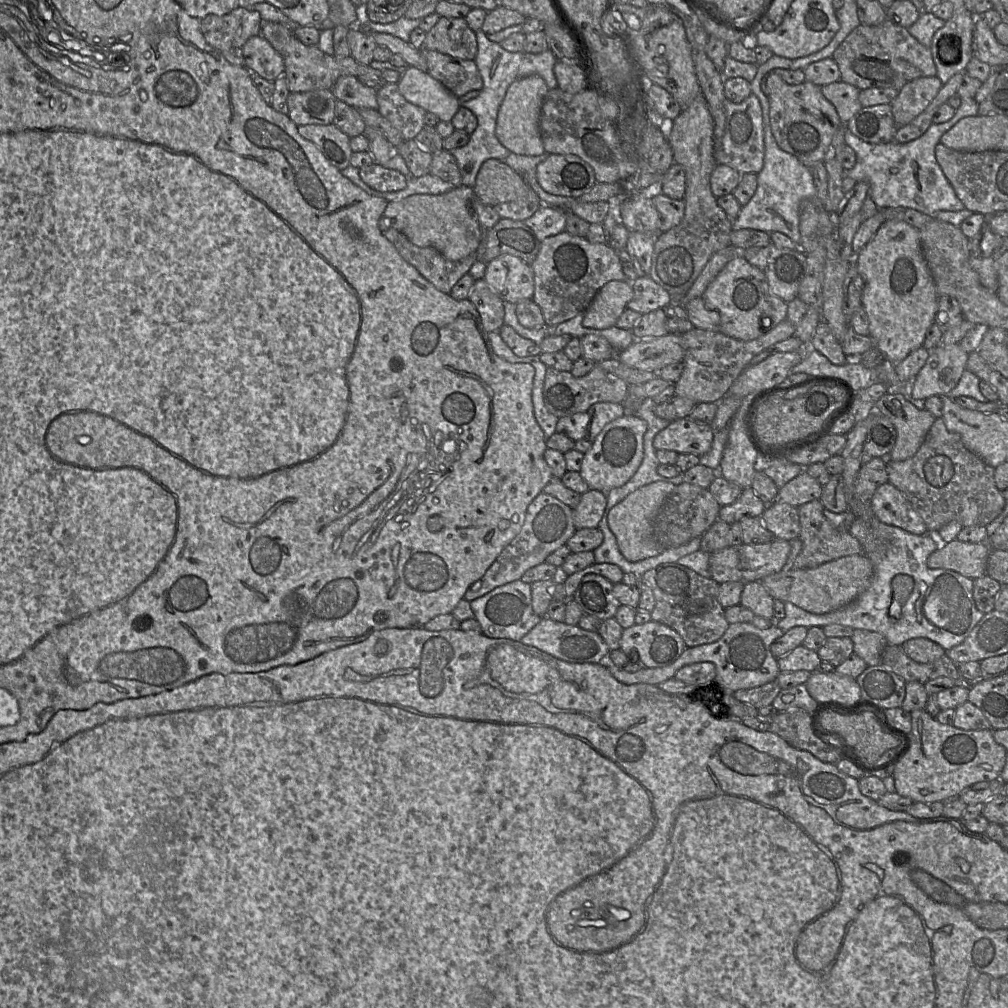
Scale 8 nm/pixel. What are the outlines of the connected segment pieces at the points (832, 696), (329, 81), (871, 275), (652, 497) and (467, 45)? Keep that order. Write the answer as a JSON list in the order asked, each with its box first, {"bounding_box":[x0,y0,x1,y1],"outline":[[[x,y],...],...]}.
[{"bounding_box":[805,672,865,706],"outline":[[[811,672],[805,683],[812,698],[820,705],[841,704],[857,706],[865,700],[861,697],[861,690],[856,679],[832,672]]]},{"bounding_box":[260,21,382,92],"outline":[[[263,21],[260,35],[283,57],[285,72],[282,77],[286,79],[290,92],[332,89],[335,81],[341,76],[358,77],[363,74],[382,74],[381,70],[376,70],[371,65],[358,63],[351,55],[347,57],[327,55],[317,46],[303,44],[295,37],[293,30],[287,24]]]},{"bounding_box":[855,220,939,363],"outline":[[[885,220],[874,237],[855,255],[855,263],[863,279],[861,306],[867,314],[869,336],[887,361],[899,363],[923,346],[926,332],[935,322],[938,310],[939,295],[922,250],[920,232],[907,222]]]},{"bounding_box":[608,481,675,562],"outline":[[[661,481],[650,483],[630,493],[608,512],[608,527],[616,538],[619,551],[627,561],[639,562],[657,556],[664,550],[654,538],[653,525],[674,489],[675,485],[672,483]]]},{"bounding_box":[423,17,477,60],"outline":[[[440,17],[434,27],[426,32],[423,48],[463,60],[474,60],[477,54],[476,33],[464,18]]]}]

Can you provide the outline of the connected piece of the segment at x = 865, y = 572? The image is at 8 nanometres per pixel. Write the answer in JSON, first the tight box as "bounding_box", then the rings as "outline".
{"bounding_box":[760,554,874,613],"outline":[[[854,554],[805,569],[779,571],[763,577],[760,582],[774,598],[791,602],[801,609],[816,613],[828,613],[854,601],[871,583],[874,570],[864,554]]]}

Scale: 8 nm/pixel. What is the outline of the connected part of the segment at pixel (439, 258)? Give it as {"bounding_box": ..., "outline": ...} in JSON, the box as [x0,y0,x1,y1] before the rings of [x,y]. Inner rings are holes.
{"bounding_box":[379,216,478,295],"outline":[[[383,216],[379,228],[406,262],[415,267],[436,289],[448,295],[478,260],[477,254],[473,253],[459,261],[450,261],[434,248],[418,247],[403,233],[392,228],[392,219]]]}

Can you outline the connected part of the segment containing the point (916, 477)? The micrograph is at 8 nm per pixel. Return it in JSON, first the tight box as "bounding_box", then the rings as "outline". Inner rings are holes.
{"bounding_box":[886,417,1006,532],"outline":[[[942,417],[936,418],[918,451],[903,461],[890,460],[886,463],[888,482],[898,488],[910,501],[915,511],[925,522],[929,532],[937,532],[946,524],[956,521],[962,527],[987,526],[1003,511],[1006,499],[997,488],[994,469],[980,457],[971,452],[960,435],[945,426]]]}

